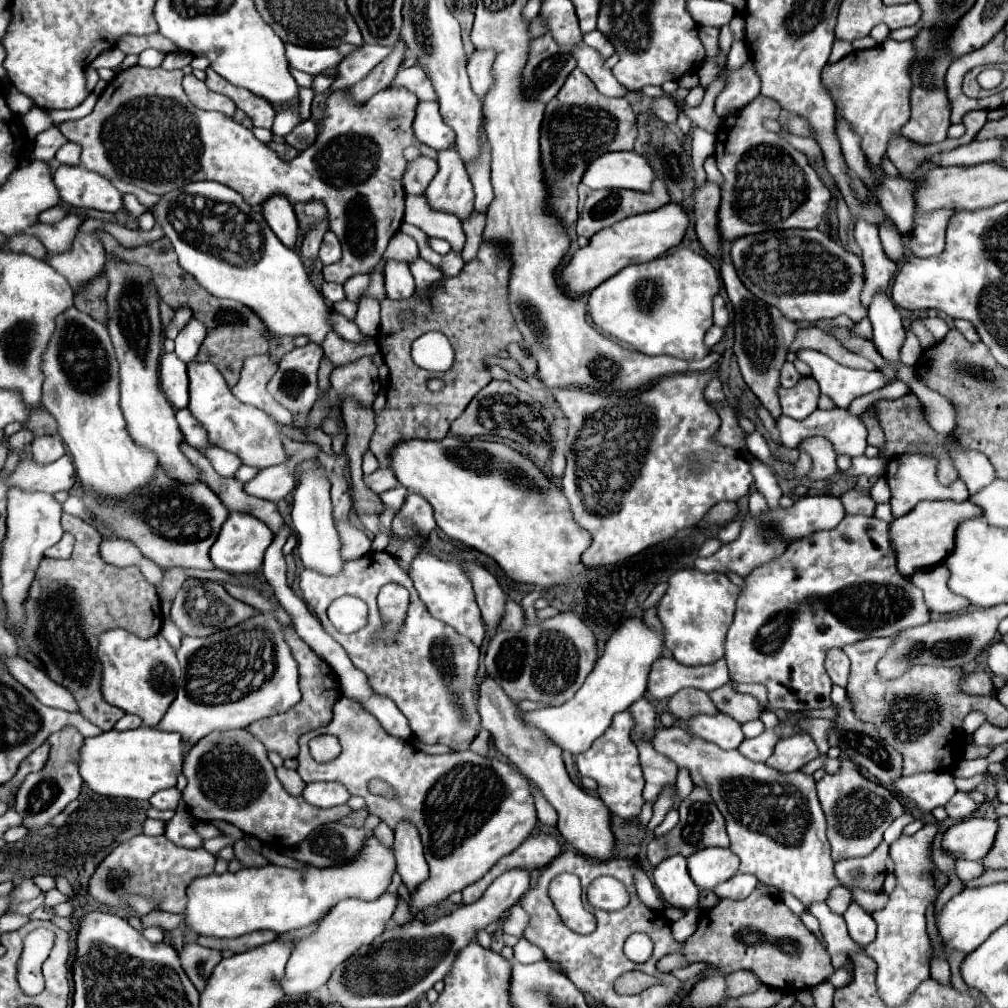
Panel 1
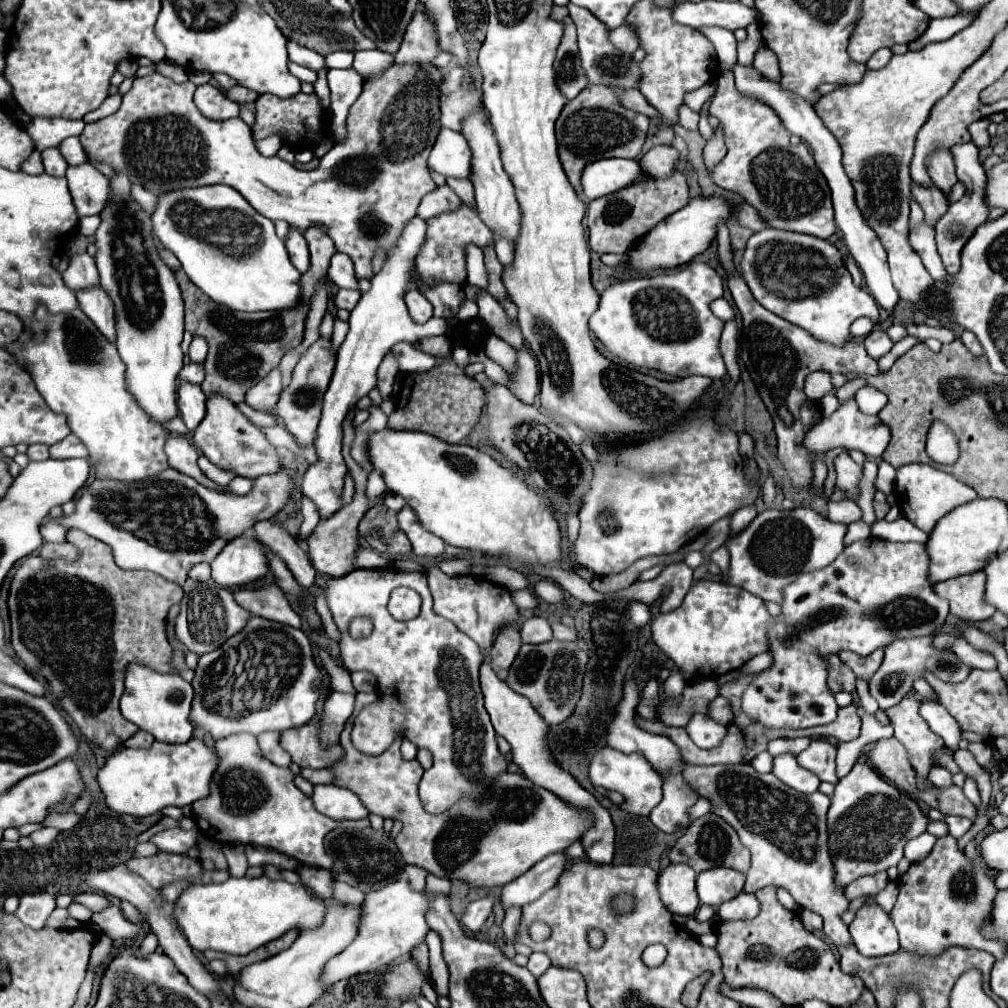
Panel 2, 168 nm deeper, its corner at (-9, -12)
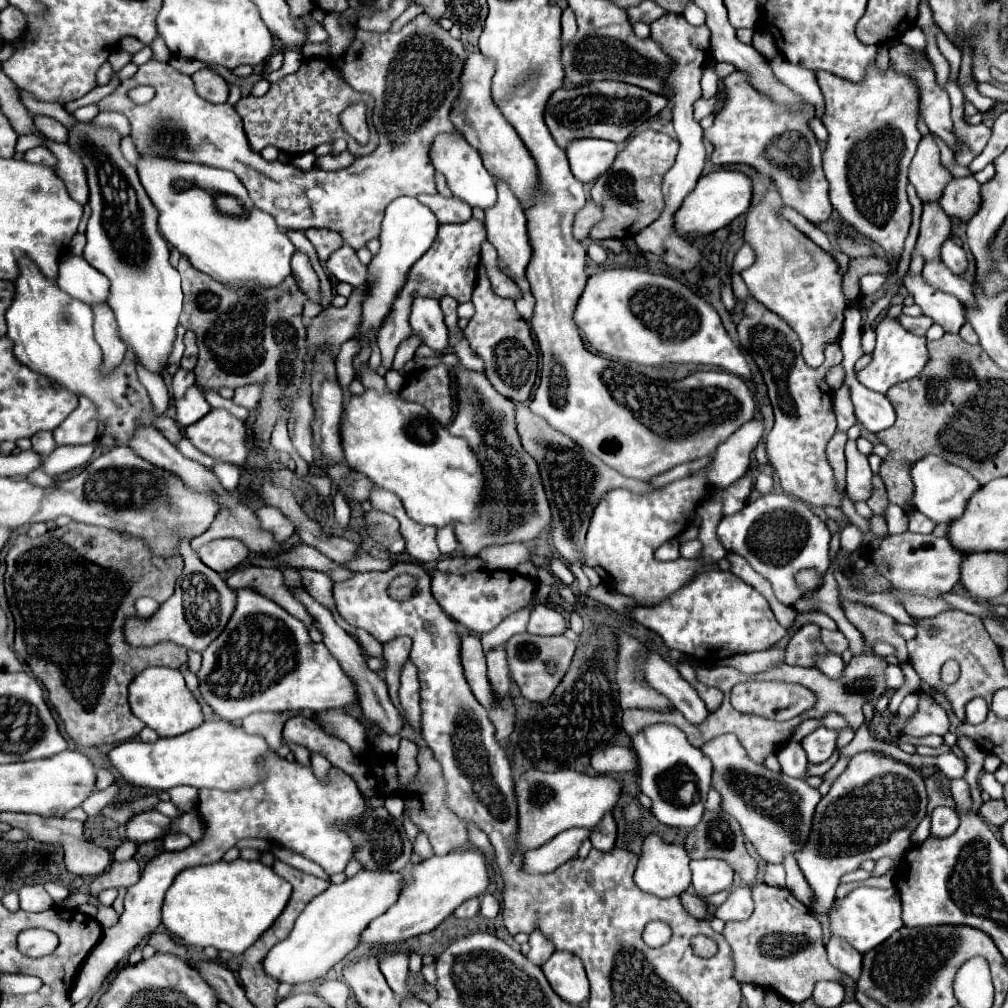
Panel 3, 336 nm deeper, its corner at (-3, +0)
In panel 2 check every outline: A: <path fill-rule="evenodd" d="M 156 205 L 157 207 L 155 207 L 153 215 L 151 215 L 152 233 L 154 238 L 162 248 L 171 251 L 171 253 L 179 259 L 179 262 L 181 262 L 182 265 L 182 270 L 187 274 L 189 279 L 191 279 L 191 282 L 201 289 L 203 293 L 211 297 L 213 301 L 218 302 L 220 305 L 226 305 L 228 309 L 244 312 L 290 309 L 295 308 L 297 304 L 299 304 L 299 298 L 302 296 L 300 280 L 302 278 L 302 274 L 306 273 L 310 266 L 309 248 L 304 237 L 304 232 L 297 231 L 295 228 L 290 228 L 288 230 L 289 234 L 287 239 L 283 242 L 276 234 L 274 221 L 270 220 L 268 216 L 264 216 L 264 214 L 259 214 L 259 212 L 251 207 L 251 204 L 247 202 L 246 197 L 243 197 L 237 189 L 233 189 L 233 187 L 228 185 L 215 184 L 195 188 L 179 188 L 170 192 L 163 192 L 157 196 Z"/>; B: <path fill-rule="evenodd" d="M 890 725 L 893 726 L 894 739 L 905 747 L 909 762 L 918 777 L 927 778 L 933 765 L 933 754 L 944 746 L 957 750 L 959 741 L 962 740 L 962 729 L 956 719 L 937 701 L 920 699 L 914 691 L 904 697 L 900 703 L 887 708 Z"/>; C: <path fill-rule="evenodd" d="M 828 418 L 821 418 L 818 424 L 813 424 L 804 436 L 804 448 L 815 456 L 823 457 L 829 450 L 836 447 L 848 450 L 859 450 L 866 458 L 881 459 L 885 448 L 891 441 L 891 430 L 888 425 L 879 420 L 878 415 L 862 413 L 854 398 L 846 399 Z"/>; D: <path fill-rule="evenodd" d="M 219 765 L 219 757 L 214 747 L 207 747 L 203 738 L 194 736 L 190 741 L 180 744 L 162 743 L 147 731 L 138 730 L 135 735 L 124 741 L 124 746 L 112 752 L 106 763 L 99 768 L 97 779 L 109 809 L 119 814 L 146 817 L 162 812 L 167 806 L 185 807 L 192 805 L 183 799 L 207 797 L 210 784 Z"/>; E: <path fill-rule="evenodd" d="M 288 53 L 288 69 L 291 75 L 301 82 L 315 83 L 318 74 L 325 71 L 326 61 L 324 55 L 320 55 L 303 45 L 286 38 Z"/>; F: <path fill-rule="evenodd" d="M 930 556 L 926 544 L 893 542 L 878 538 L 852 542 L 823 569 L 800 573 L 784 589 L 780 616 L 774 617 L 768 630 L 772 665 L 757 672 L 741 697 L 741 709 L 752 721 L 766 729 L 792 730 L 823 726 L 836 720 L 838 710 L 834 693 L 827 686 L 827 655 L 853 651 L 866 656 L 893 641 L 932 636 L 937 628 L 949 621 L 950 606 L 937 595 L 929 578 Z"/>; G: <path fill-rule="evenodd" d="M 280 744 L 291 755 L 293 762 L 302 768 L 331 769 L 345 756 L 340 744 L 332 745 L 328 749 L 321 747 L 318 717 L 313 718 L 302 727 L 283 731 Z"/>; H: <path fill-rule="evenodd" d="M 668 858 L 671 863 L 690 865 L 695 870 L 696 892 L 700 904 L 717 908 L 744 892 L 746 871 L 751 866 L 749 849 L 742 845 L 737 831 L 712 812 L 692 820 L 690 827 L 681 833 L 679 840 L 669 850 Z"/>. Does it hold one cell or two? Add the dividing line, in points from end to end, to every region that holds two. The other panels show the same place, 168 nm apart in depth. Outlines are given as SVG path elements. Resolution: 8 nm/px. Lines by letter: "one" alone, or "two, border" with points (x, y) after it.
A: two, border (284, 242), (290, 262), (302, 273)
B: two, border (921, 699), (918, 712), (927, 725), (942, 738), (944, 745)
C: one
D: two, border (156, 740), (148, 747), (124, 746)
E: two, border (288, 62), (296, 62), (318, 73)
F: one
G: one
H: two, border (697, 874), (701, 870), (715, 866), (734, 868), (745, 874)

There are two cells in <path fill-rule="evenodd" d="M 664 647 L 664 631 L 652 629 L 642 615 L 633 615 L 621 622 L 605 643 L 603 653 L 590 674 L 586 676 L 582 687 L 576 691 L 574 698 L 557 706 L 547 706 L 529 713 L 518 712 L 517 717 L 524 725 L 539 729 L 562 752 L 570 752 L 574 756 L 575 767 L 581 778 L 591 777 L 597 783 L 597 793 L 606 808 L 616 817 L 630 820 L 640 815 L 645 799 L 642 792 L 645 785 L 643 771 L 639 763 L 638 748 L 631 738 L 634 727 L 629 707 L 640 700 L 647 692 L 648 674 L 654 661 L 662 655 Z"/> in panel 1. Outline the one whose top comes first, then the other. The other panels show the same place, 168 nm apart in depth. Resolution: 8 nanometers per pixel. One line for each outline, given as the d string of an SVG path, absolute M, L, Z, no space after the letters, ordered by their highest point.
M633 615L621 622L618 629L614 631L608 641L605 643L603 653L597 659L597 663L590 674L586 676L582 687L576 691L574 698L557 706L547 706L543 709L536 709L529 713L518 712L517 717L522 720L524 725L539 729L546 737L547 741L551 741L553 745L562 752L570 752L572 756L583 753L590 745L602 736L606 729L612 723L612 717L621 713L621 711L629 710L629 707L640 700L647 692L648 674L654 661L662 655L662 647L664 647L664 631L652 629L642 615Z
M624 710L612 718L612 723L605 733L597 737L586 751L575 755L574 762L581 778L591 777L596 781L597 796L604 802L611 814L630 820L640 815L645 803L642 796L645 779L639 763L638 748L631 738L631 731L634 727L631 712Z

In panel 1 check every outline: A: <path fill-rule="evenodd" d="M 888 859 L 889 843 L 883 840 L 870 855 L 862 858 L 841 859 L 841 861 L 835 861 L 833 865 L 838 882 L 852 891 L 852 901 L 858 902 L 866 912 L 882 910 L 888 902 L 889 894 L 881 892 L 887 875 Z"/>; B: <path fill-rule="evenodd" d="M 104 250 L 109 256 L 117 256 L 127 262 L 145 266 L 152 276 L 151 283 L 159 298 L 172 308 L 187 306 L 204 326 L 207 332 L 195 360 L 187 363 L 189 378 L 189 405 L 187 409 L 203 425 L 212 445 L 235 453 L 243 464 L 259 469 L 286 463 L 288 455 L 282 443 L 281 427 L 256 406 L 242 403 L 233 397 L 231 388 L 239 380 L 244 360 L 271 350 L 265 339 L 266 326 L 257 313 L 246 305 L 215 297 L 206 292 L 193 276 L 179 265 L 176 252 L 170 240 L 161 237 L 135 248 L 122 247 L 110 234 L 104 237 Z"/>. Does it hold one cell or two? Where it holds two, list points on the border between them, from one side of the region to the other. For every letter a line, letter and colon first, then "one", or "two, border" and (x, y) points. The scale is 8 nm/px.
A: two, border (852, 891), (854, 889), (861, 889), (881, 892)
B: two, border (195, 360), (212, 363), (225, 382), (231, 387)

